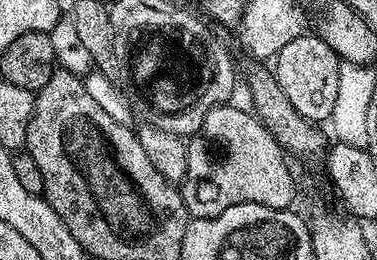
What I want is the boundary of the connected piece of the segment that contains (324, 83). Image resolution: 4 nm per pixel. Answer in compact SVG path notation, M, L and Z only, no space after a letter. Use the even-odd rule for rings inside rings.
M305 34L293 38L272 60L272 75L278 81L280 90L292 102L294 109L308 121L329 121L333 114L333 106L336 104L337 91L340 81L340 57L337 52L328 46L321 35Z

